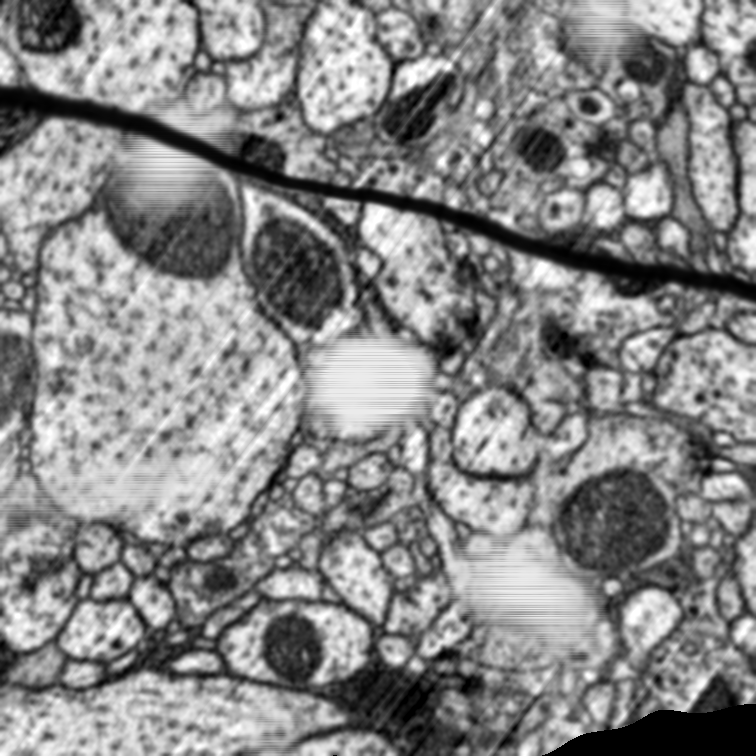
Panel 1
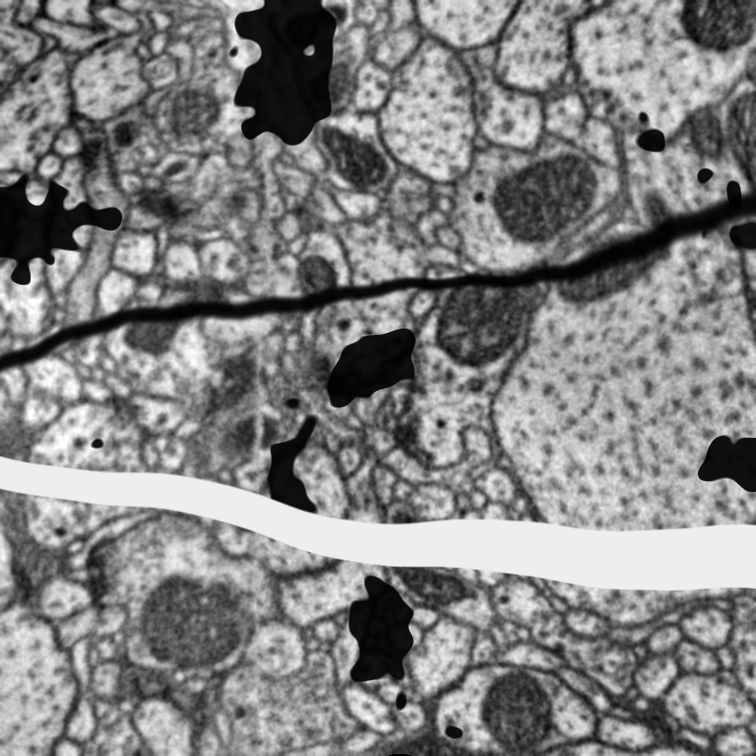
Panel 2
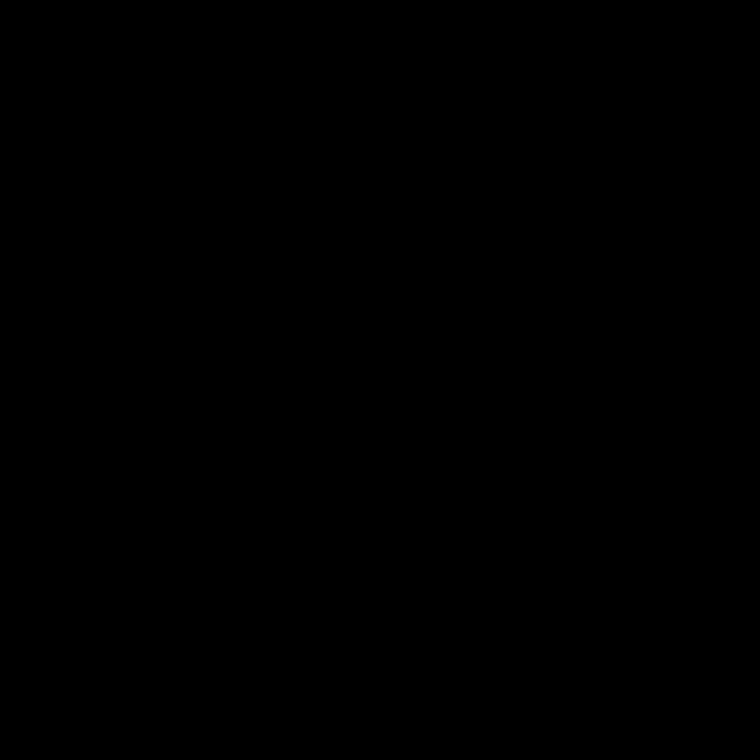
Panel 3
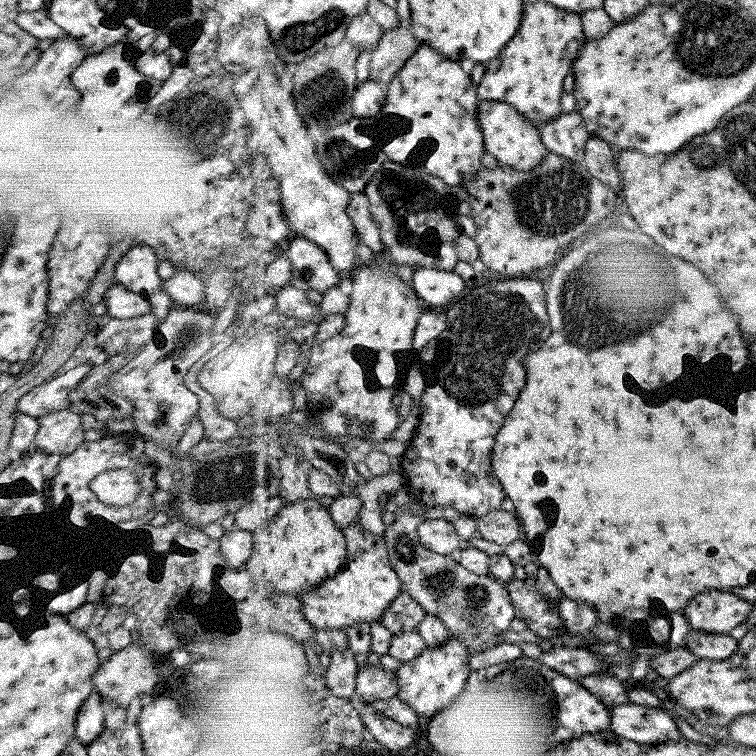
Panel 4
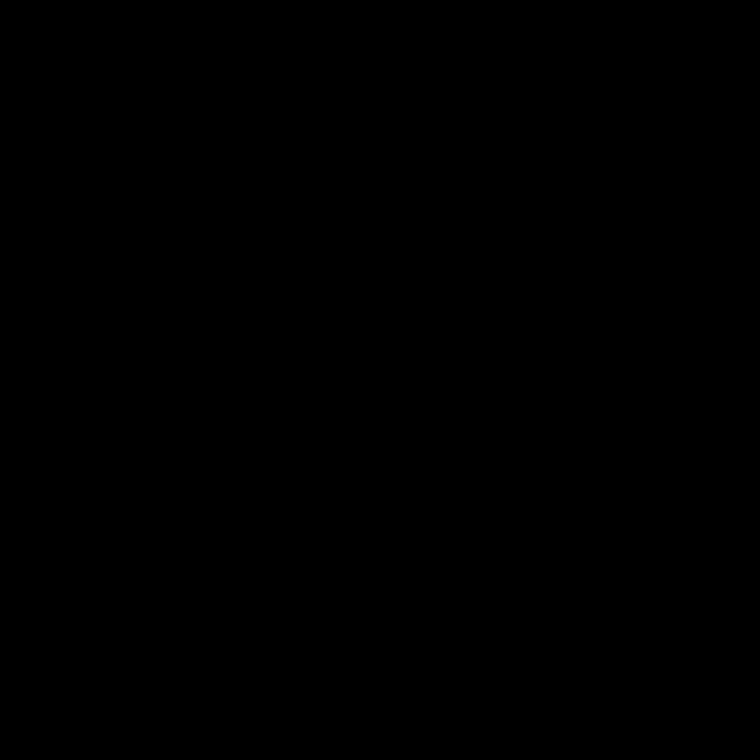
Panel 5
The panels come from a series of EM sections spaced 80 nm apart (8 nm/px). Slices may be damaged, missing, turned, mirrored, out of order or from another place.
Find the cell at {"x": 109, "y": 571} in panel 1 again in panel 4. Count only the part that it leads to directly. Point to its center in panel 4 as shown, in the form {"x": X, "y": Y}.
{"x": 711, "y": 646}

